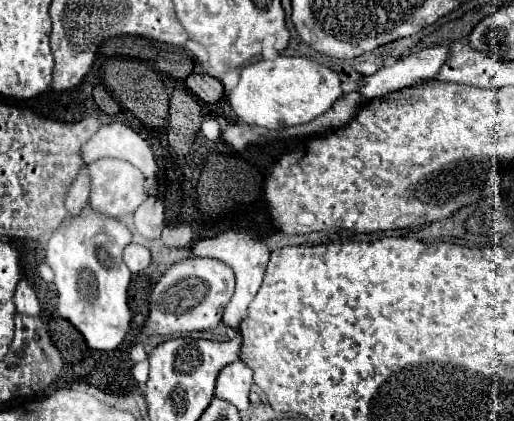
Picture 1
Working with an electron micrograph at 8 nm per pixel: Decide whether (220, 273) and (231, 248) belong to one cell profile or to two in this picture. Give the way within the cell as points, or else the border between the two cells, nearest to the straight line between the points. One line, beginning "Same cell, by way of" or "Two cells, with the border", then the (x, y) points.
Two cells, with the border (192, 256), (210, 257), (224, 261), (235, 274), (236, 285), (234, 293), (229, 304), (225, 307), (222, 321)

